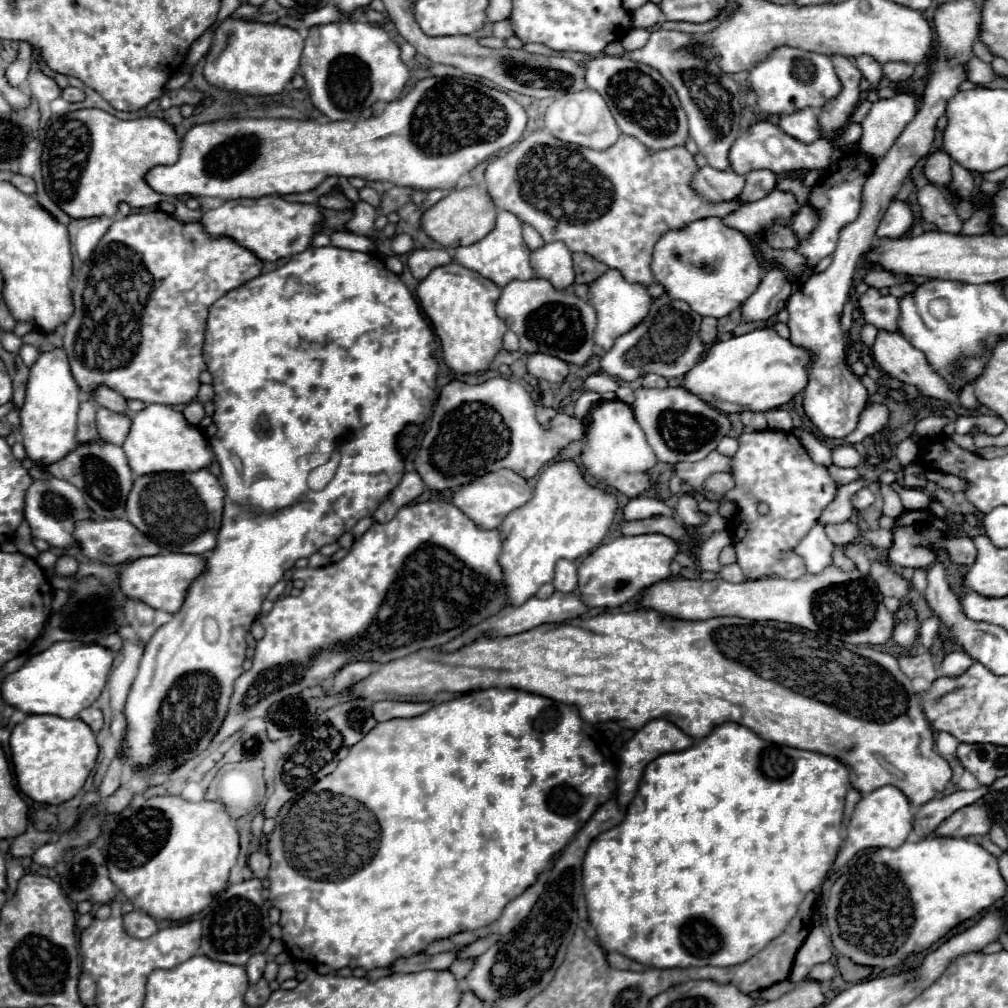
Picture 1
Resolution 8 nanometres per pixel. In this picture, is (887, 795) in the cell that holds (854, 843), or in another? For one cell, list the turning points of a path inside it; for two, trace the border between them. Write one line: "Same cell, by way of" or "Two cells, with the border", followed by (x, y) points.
Same cell, by way of (877, 824)

